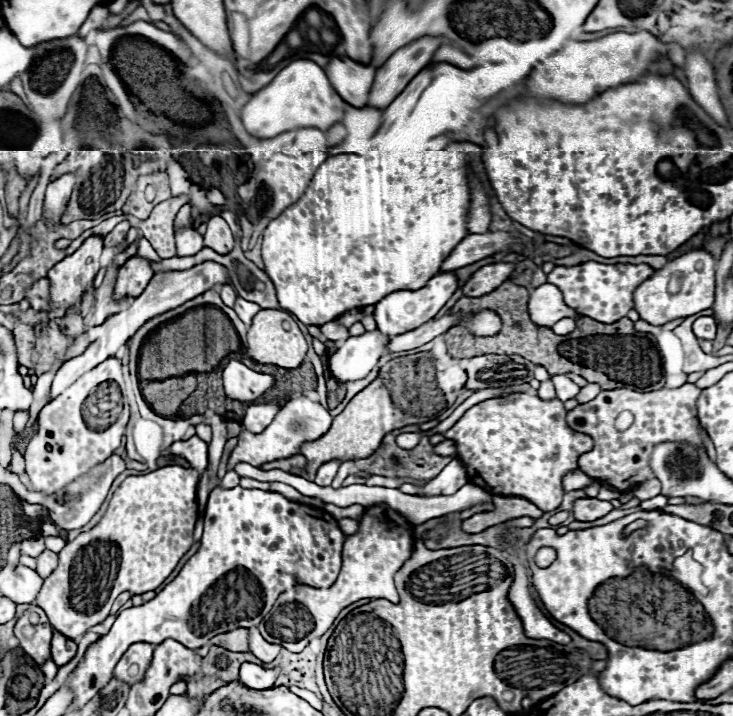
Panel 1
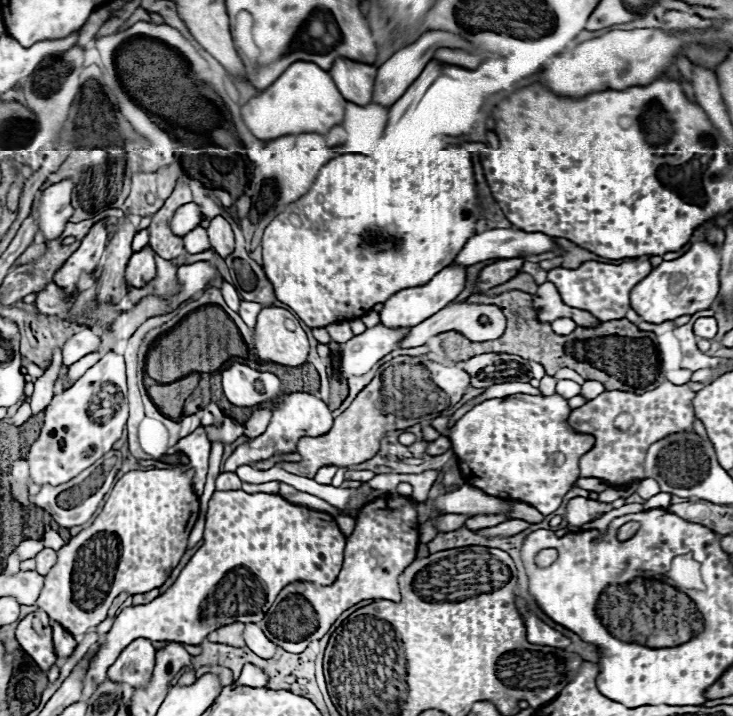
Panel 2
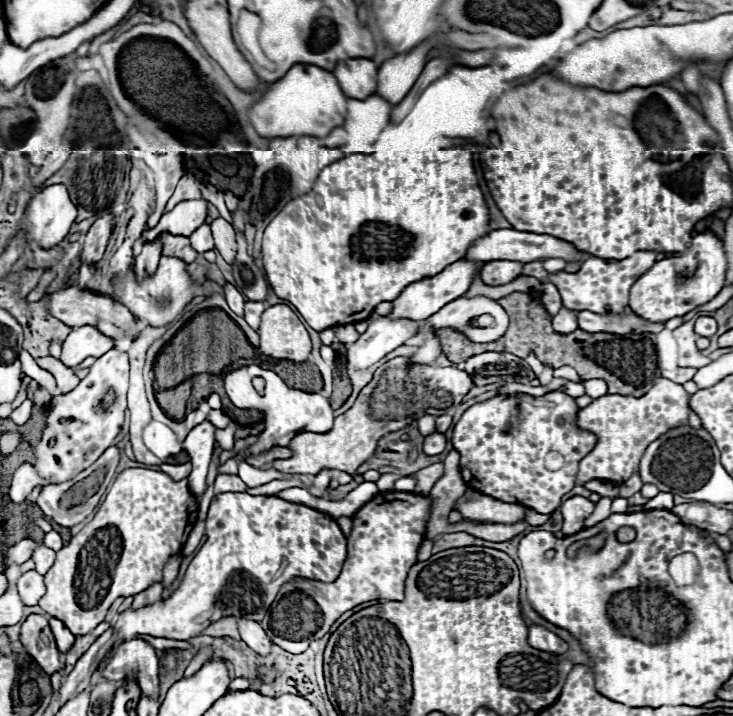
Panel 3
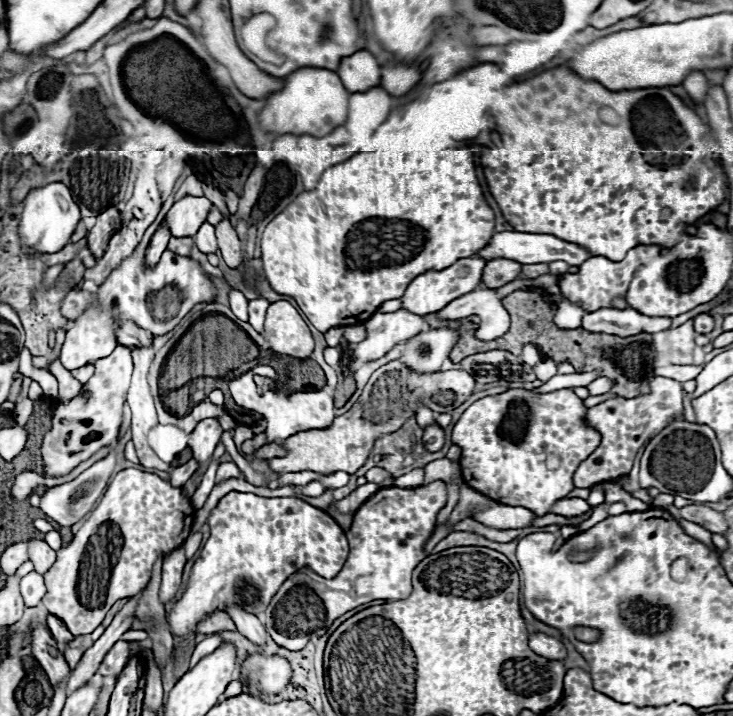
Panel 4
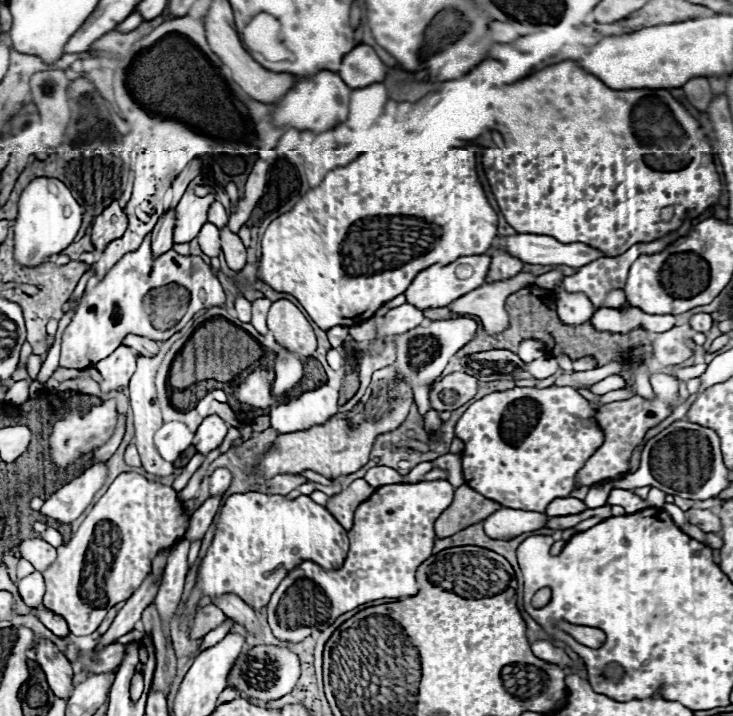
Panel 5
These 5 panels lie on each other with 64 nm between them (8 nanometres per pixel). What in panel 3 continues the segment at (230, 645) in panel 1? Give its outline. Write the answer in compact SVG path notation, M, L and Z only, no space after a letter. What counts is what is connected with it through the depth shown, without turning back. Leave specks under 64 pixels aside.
M224 616L222 620L216 620L214 624L210 624L210 628L206 628L208 636L232 636L232 638L240 638L238 636L238 626L236 626L236 618L234 616Z

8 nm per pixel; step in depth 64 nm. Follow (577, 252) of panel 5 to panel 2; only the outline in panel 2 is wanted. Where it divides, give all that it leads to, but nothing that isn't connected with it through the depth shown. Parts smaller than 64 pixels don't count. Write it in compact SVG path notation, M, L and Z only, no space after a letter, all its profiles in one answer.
M494 228L472 236L456 256L454 264L472 266L494 258L526 258L530 254L544 254L556 248L560 246L554 238L542 232Z

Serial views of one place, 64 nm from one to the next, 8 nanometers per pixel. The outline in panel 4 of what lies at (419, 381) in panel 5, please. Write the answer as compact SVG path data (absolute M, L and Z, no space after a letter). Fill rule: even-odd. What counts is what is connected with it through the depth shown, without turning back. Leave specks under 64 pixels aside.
M462 322L456 328L430 328L422 330L410 340L404 340L404 352L402 352L402 362L406 368L418 374L430 374L438 372L442 362L450 356L452 348L460 340L464 330L474 330L472 322ZM420 402L418 412L416 412L416 420L418 420L418 424L420 424L422 428L426 428L428 424L432 424L432 422L434 422L434 412L432 412L428 406L424 406L424 404Z

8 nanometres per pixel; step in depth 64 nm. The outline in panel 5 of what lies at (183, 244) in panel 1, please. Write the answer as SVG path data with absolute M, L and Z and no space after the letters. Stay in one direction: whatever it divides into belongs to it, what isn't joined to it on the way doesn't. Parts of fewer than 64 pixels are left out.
M206 222L198 234L198 242L200 242L200 248L206 256L210 258L216 258L222 248L220 248L220 228L216 228L214 224Z

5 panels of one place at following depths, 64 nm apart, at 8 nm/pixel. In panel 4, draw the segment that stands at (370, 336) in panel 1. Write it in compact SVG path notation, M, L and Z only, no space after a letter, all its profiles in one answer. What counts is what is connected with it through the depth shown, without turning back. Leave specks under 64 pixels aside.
M400 308L396 312L376 312L366 320L368 338L354 348L354 362L368 362L382 358L392 346L412 338L424 326L422 316L414 316L414 312L406 312Z

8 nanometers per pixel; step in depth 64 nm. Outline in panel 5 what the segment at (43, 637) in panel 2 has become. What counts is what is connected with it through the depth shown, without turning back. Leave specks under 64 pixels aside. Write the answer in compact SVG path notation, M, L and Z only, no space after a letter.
M42 640L36 646L36 662L40 664L40 668L44 670L50 690L58 696L68 700L70 698L70 690L72 690L72 664L68 662L68 658L48 640Z

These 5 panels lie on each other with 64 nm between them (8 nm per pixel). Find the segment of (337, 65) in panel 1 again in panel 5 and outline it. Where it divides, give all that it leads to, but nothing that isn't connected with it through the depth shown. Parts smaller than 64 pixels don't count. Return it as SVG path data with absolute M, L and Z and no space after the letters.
M360 44L344 56L338 74L350 88L362 88L374 82L382 82L386 78L386 70L386 64L378 58L374 48Z

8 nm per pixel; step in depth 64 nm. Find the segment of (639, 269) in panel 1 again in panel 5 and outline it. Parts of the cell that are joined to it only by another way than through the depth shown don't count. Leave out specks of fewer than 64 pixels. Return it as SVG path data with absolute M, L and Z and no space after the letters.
M686 218L686 220L684 220L684 224L682 224L676 232L672 232L672 234L668 234L668 236L660 238L660 240L634 244L630 250L626 250L626 252L624 252L622 256L618 256L618 258L608 258L608 256L606 256L606 258L598 258L598 260L594 260L594 262L590 262L590 264L582 266L582 268L580 268L574 276L566 276L566 278L564 278L564 282L562 282L562 286L564 286L568 292L584 292L584 294L592 300L592 304L594 304L596 308L600 308L602 300L606 298L606 294L608 294L610 290L614 290L614 288L624 288L626 278L628 278L628 270L630 270L632 262L634 262L638 256L642 256L642 254L654 254L654 252L660 252L662 248L666 248L666 244L670 244L670 242L674 242L676 238L684 236L684 234L690 230L690 226L692 226L692 220L690 220L690 218Z

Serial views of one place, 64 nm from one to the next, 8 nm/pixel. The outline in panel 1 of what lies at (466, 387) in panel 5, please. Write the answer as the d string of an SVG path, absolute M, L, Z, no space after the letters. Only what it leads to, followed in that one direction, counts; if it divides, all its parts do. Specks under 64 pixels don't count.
M404 358L390 360L382 366L378 378L358 392L350 404L338 414L326 432L326 436L314 440L314 444L302 444L300 454L306 456L306 470L292 468L294 474L314 480L316 470L330 460L362 460L376 452L382 438L398 428L422 424L436 418L436 410L452 406L466 384L466 372L460 366L438 366L436 360L420 360L404 366Z

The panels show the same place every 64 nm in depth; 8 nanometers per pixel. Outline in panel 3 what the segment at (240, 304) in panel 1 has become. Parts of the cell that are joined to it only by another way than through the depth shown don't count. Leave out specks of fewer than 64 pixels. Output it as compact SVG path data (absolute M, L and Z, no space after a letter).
M246 302L246 306L244 306L244 318L246 318L246 322L254 328L254 330L258 330L258 324L260 324L260 318L262 318L262 312L266 310L266 304L264 302Z

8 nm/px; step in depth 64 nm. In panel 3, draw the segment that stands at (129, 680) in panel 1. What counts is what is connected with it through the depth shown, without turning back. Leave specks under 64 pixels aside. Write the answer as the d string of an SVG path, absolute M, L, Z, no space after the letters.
M128 640L120 644L106 662L102 676L108 680L136 678L146 696L158 696L158 656L146 640Z

